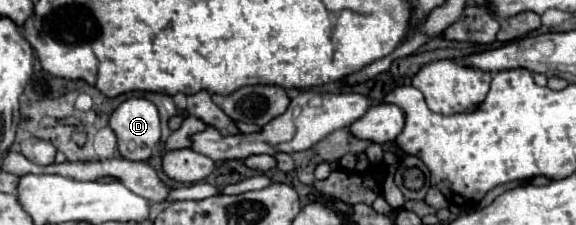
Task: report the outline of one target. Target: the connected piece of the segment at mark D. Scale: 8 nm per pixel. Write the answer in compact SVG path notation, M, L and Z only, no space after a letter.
M129 98L111 114L109 126L117 134L117 148L127 160L147 160L161 138L157 106L145 98Z

